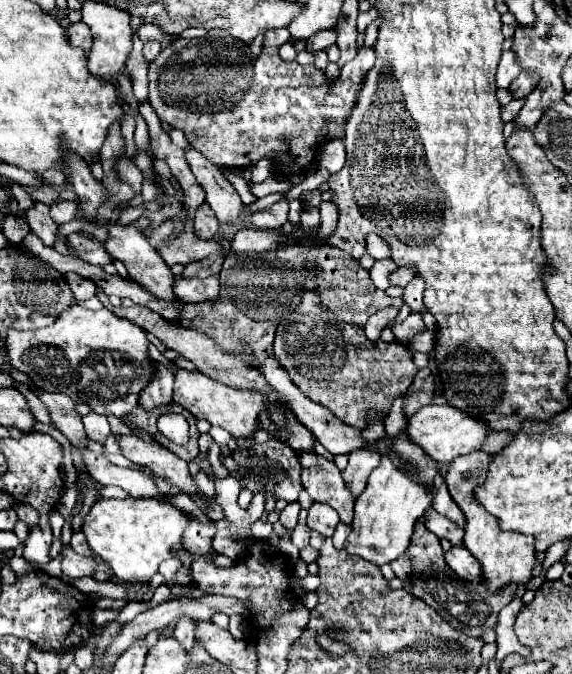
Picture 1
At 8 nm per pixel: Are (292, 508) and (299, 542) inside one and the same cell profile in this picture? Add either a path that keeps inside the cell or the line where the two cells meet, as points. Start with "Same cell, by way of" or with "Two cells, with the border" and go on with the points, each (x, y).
Two cells, with the border (291, 534), (295, 530), (295, 527), (298, 525), (298, 518), (302, 509)

